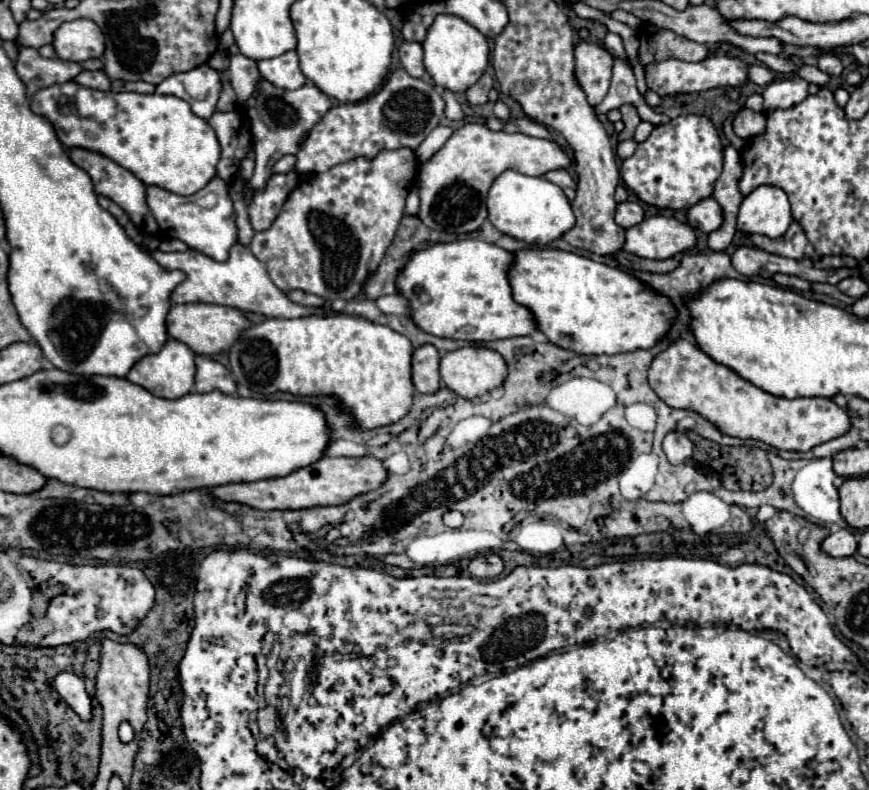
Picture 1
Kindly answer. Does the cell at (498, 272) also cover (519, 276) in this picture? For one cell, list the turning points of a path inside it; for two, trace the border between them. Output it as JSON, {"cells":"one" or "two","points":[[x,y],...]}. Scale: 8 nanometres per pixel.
{"cells":"two","points":[[512,253],[513,263],[508,271],[508,279],[512,288],[513,298],[516,303],[523,305],[532,312],[537,329]]}

